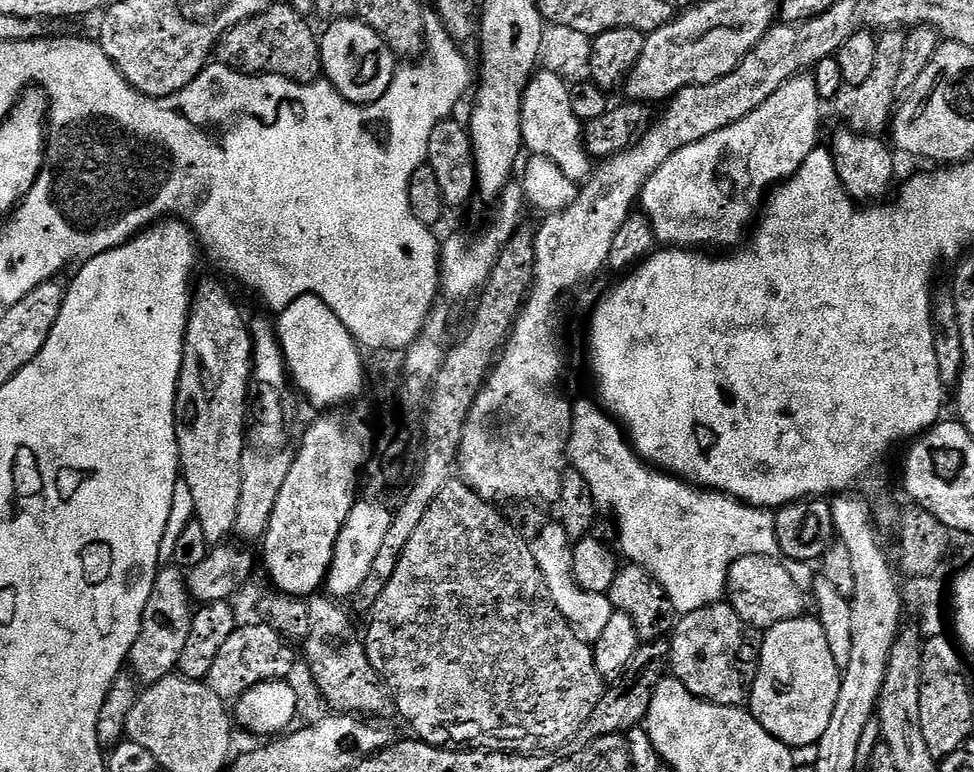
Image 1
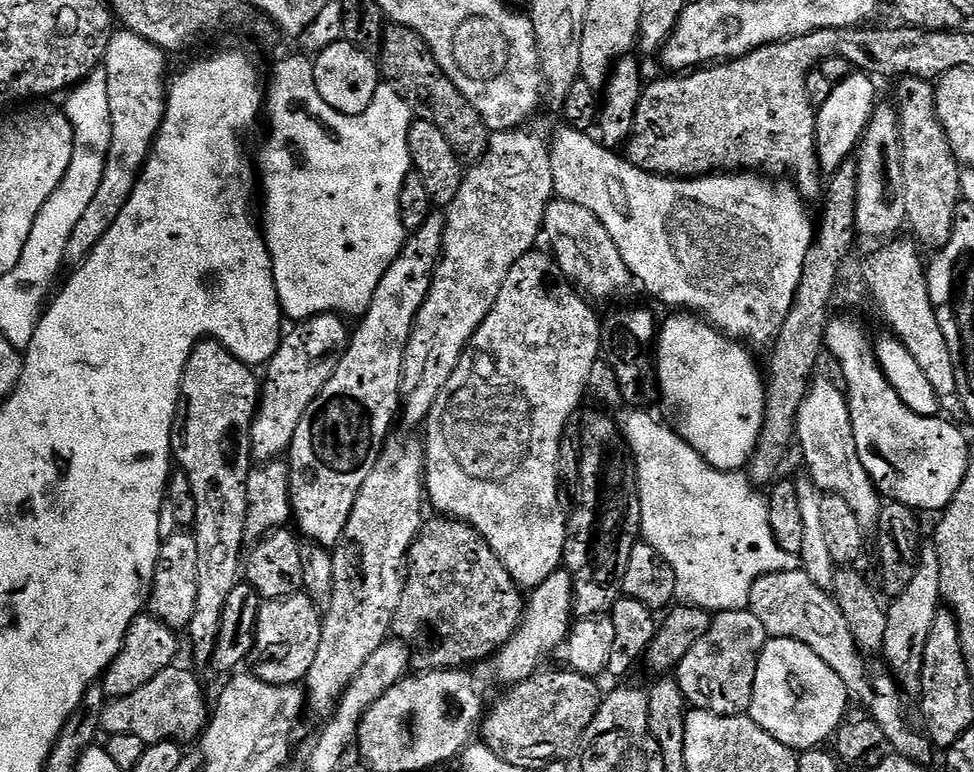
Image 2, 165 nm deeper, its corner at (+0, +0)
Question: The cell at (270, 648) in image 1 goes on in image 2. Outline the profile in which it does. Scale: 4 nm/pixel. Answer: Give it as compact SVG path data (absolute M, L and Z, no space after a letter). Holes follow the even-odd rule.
M297 594L286 596L282 600L263 601L256 619L256 637L254 638L250 657L250 665L252 664L252 668L250 668L251 675L257 676L262 682L274 686L299 685L318 654L318 642L322 642L323 625L321 609L316 606L308 595Z

